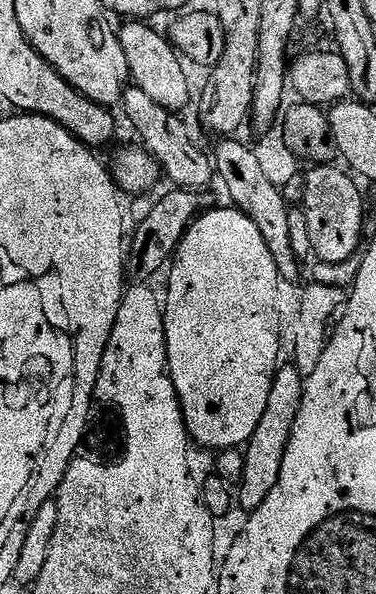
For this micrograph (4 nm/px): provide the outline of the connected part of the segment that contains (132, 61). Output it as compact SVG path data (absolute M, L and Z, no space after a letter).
M129 20L119 30L132 85L147 92L147 96L151 96L155 104L163 104L163 108L174 112L184 111L184 106L189 102L189 78L185 75L185 66L181 63L180 56L173 51L172 44L149 25L145 20Z

